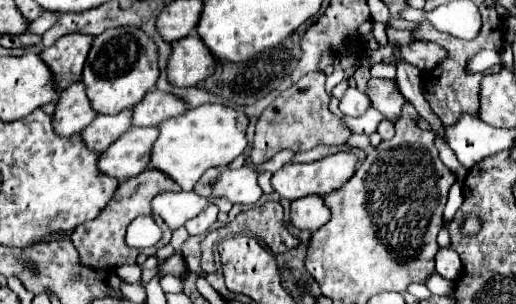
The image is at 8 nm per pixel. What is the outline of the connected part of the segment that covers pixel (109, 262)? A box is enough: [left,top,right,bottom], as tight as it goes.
[71,168,181,270]

